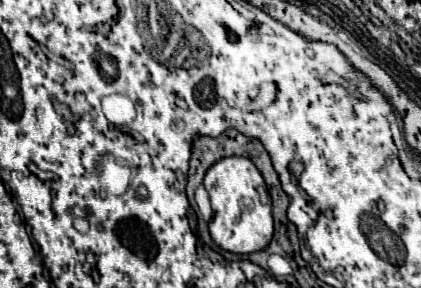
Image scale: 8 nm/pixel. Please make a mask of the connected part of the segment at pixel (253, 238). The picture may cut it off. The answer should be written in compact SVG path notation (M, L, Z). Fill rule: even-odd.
M243 156L223 158L207 170L203 184L209 192L213 208L209 232L215 244L233 254L251 254L265 250L273 238L273 216L271 206L265 206L259 198L259 188L265 186L265 182L255 164Z

